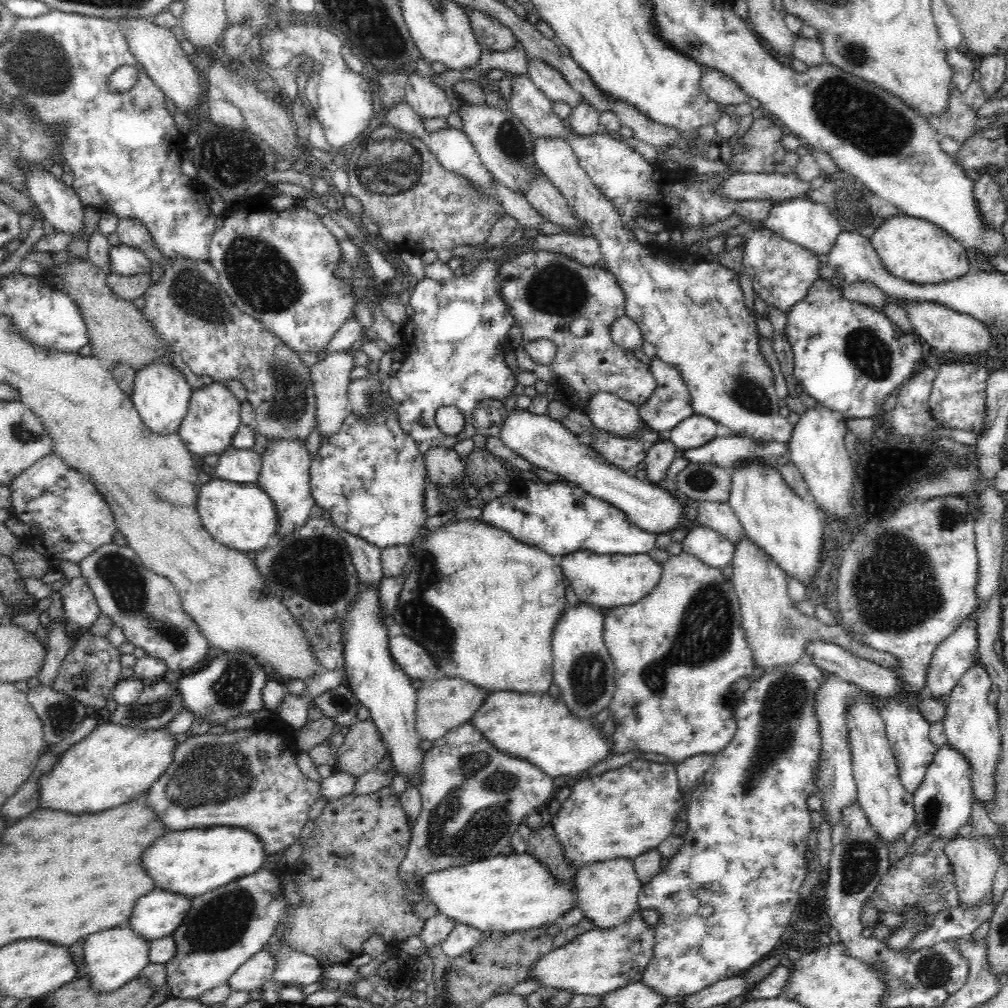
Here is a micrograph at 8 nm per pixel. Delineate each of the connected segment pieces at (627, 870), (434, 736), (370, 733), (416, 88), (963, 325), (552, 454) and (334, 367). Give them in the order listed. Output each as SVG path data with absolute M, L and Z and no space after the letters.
M628 857L584 865L574 879L577 888L575 906L578 906L583 916L592 921L592 925L597 929L611 929L640 910L637 900L643 883L636 876L632 860Z
M437 678L430 685L417 690L417 707L415 710L416 730L422 741L434 742L444 738L453 728L468 722L480 708L488 692L460 678Z
M372 719L356 720L348 727L344 744L336 750L332 770L348 773L357 780L369 770L377 768L376 765L386 758L386 749Z
M417 72L408 77L405 101L422 120L444 118L448 121L451 116L450 101L444 90L436 87L429 78L418 75Z
M902 302L908 318L916 336L924 342L932 352L940 351L943 354L951 352L952 354L982 354L997 347L993 341L994 332L990 331L988 326L979 320L970 318L969 315L955 314L949 311L926 309L920 304L910 304Z
M524 410L512 412L502 426L502 442L534 467L548 470L561 477L564 482L570 482L591 496L624 511L629 521L643 532L658 536L663 533L672 534L681 527L690 534L698 525L696 520L685 521L686 504L681 503L676 495L659 486L633 478L632 472L608 465L608 461L600 457L588 442L570 434L562 423L554 421L547 414L534 415Z
M350 351L328 353L323 360L309 362L308 373L312 381L312 388L316 399L315 423L322 441L331 439L343 425L344 417L347 417L349 406L348 386L352 359L354 355Z

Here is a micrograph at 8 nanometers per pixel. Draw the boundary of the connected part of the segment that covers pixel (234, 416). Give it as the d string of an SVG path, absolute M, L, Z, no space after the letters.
M213 382L191 394L188 412L179 428L179 437L189 452L199 457L220 456L232 444L241 424L240 403L223 383Z

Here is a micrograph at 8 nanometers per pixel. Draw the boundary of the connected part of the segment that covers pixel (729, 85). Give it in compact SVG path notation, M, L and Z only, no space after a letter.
M704 69L701 74L701 87L709 98L719 105L728 107L748 102L747 94L738 86L732 77L716 69Z

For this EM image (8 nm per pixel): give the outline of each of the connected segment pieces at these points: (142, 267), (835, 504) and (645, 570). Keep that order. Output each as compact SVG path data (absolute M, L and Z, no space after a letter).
M121 244L117 247L111 246L110 263L113 272L116 276L129 277L142 275L149 275L151 272L152 262L136 248Z
M826 407L814 408L800 416L789 440L788 456L791 463L798 468L818 509L824 515L824 520L848 520L848 516L852 516L854 510L852 504L854 468L844 447L844 435L847 432L846 421L840 412L830 411Z
M578 551L558 559L561 570L576 593L576 597L604 609L640 603L658 584L662 566L648 553L638 555L596 554Z

